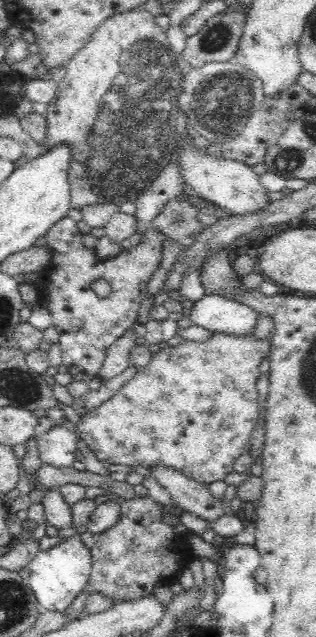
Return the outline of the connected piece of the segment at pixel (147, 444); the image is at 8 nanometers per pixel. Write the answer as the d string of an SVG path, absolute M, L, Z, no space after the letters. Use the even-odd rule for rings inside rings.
M214 333L213 336L206 342L187 341L179 344L177 347L161 350L158 354L154 353L152 360L145 366L137 368L137 373L132 380L120 388L120 390L106 402L97 406L88 414L82 416L79 422L75 424L77 439L82 439L86 446L94 452L94 456L102 463L124 464L124 466L144 466L152 468L156 464L164 464L184 476L198 482L202 485L210 485L232 473L234 462L242 454L248 454L250 450L250 436L256 428L256 422L262 415L260 406L258 405L258 390L256 389L256 379L260 376L260 362L268 356L270 350L270 341L267 338L265 341L254 339L253 335L246 336L228 336L224 333Z

